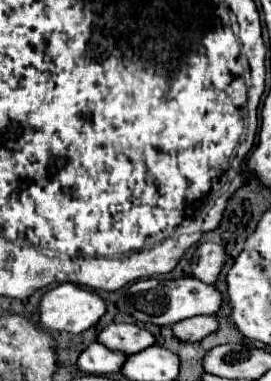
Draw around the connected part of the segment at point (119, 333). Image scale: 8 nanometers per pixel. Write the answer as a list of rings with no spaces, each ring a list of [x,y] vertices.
[[[111,324],[99,334],[97,340],[111,350],[121,350],[127,354],[141,352],[157,342],[153,332],[139,328],[137,324]]]

